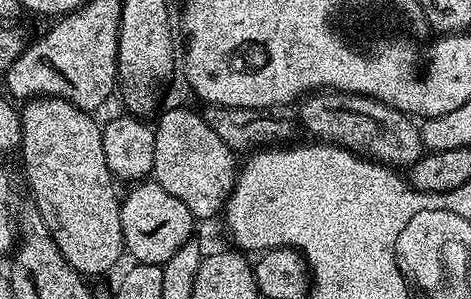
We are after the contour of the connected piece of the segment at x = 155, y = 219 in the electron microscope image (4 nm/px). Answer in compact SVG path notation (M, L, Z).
M157 182L139 183L128 195L124 194L119 212L123 246L126 254L132 255L135 263L165 264L169 257L173 257L173 253L177 253L177 249L181 249L181 245L185 245L192 238L191 210Z

